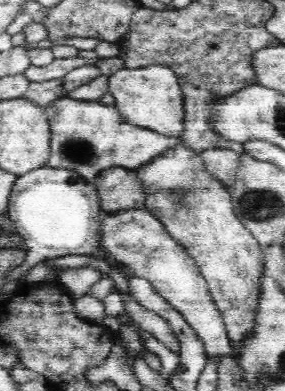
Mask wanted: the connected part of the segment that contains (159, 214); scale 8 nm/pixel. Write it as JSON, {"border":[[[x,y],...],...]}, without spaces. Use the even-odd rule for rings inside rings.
{"border":[[[183,144],[180,147],[173,148],[172,151],[165,152],[163,156],[156,157],[151,163],[144,165],[143,168],[136,170],[138,180],[141,182],[143,191],[146,192],[145,210],[147,210],[155,220],[161,222],[161,227],[166,231],[166,235],[171,236],[177,244],[185,250],[191,261],[194,262],[198,268],[198,273],[201,274],[205,280],[206,291],[209,292],[209,297],[213,300],[213,307],[217,308],[217,315],[221,316],[221,325],[225,328],[225,339],[229,340],[230,352],[237,357],[237,361],[243,357],[244,345],[255,336],[256,329],[259,327],[259,309],[260,301],[263,300],[264,295],[264,277],[267,269],[267,262],[265,262],[264,250],[254,239],[253,234],[238,220],[236,213],[232,208],[230,189],[226,189],[224,185],[214,178],[206,169],[203,160],[199,154],[189,151]]]}

